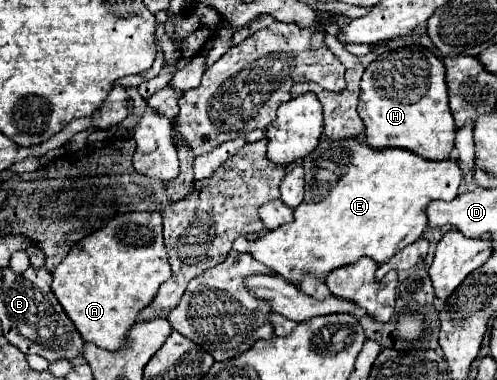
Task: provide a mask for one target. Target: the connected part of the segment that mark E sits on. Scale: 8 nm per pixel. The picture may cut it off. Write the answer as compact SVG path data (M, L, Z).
M322 137L318 147L308 153L302 161L306 171L306 195L304 201L294 209L294 221L286 223L266 235L262 235L250 253L274 273L286 277L298 285L304 273L314 273L324 279L336 267L358 261L360 257L372 257L376 263L386 263L406 245L414 243L428 227L426 207L434 199L452 201L462 183L460 163L454 159L428 161L408 149L372 149L364 139L348 137L332 141Z

